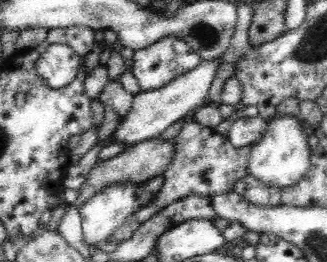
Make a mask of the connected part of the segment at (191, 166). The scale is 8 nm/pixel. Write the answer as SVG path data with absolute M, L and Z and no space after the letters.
M196 107L191 113L188 113L184 120L182 130L179 132L174 141L174 157L172 157L172 161L170 161L170 165L166 167L166 178L164 179L164 183L160 188L160 191L154 196L152 201L143 205L138 211L132 213L131 216L128 216L116 231L113 231L112 237L109 241L112 243L120 243L125 239L128 239L142 223L144 223L147 219L150 219L154 214L157 214L159 211L162 211L165 207L168 207L171 203L178 202L179 200L184 199L184 197L188 197L190 194L202 195L202 196L213 196L218 194L223 194L232 190L232 185L236 183L239 179L242 179L246 174L248 174L248 157L250 155L252 146L247 145L246 147L234 147L227 137L223 137L220 133L215 132L210 127L206 127L206 125L200 125L195 121L196 110L200 107Z

